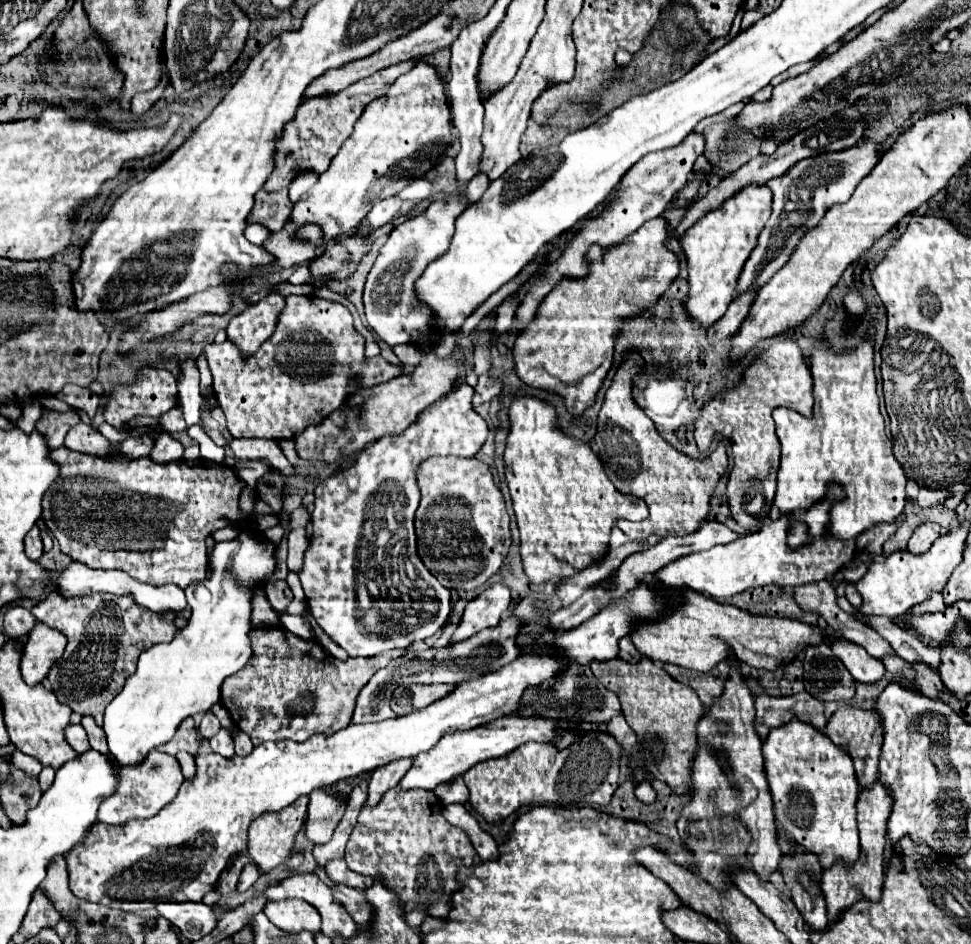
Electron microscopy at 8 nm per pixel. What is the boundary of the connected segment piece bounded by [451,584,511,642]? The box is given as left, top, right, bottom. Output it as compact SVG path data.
M505 584L489 586L483 594L469 600L463 612L463 618L451 640L459 642L473 636L475 632L483 628L497 626L501 614L509 608L509 602L511 602L511 590Z

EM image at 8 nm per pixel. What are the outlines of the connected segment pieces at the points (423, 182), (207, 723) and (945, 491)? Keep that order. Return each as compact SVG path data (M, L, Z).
M417 178L403 192L399 192L403 200L425 200L431 198L431 194L433 194L433 182L427 178Z
M207 710L205 714L203 714L203 718L201 718L201 724L199 724L199 732L201 732L201 736L203 738L211 738L211 736L215 736L217 734L217 730L219 730L219 718L211 712L211 710Z
M921 488L919 490L919 496L917 498L911 498L909 502L919 506L919 508L931 508L931 506L937 506L941 504L943 500L951 498L953 496L953 490L951 488L941 488L941 490L933 490L933 488Z

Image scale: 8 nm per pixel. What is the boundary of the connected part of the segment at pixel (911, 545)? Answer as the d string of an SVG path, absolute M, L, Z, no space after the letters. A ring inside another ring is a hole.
M921 524L915 528L913 536L907 542L907 550L913 554L923 554L925 550L931 548L931 544L941 536L941 526L939 524Z

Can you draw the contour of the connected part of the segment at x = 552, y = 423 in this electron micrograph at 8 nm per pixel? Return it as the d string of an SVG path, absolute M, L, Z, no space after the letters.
M515 396L509 406L509 436L505 448L505 480L511 492L515 518L521 534L521 558L523 570L531 582L559 582L587 564L603 558L609 546L609 532L615 520L643 520L649 510L641 498L621 494L613 482L609 482L601 460L591 446L561 432L557 426L557 410L551 402L539 400L537 396Z

